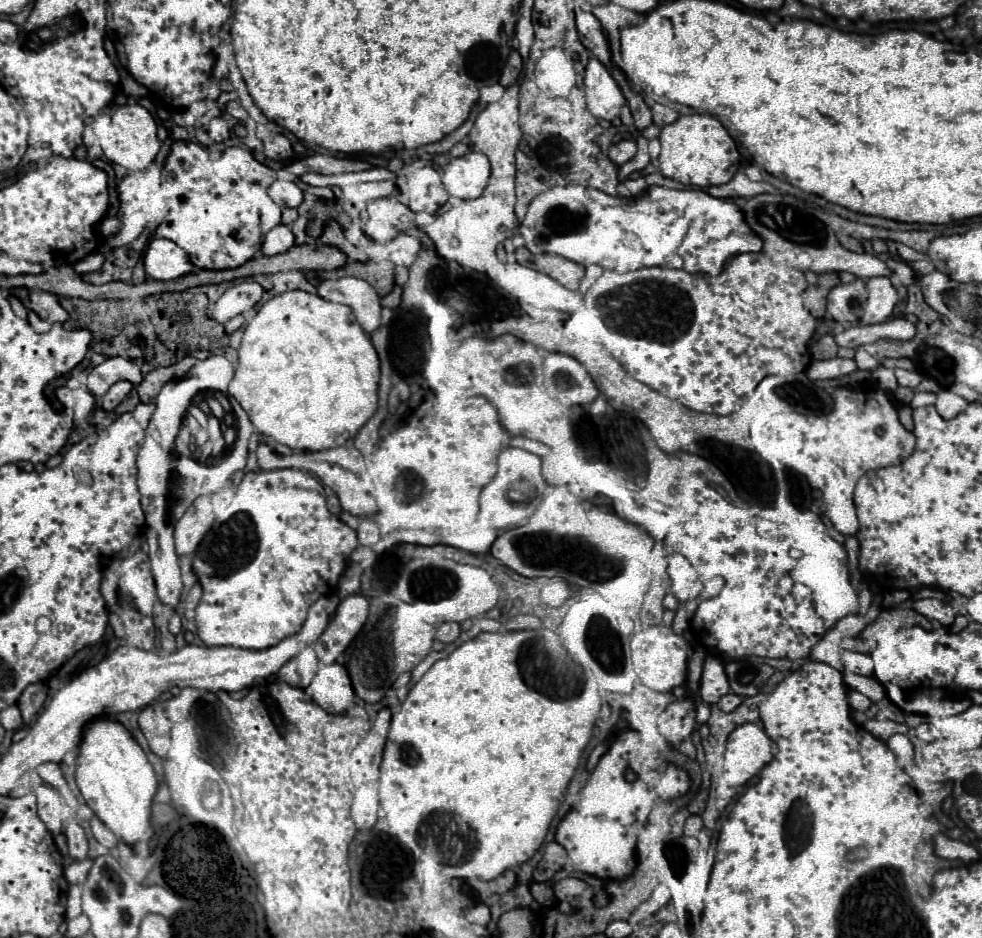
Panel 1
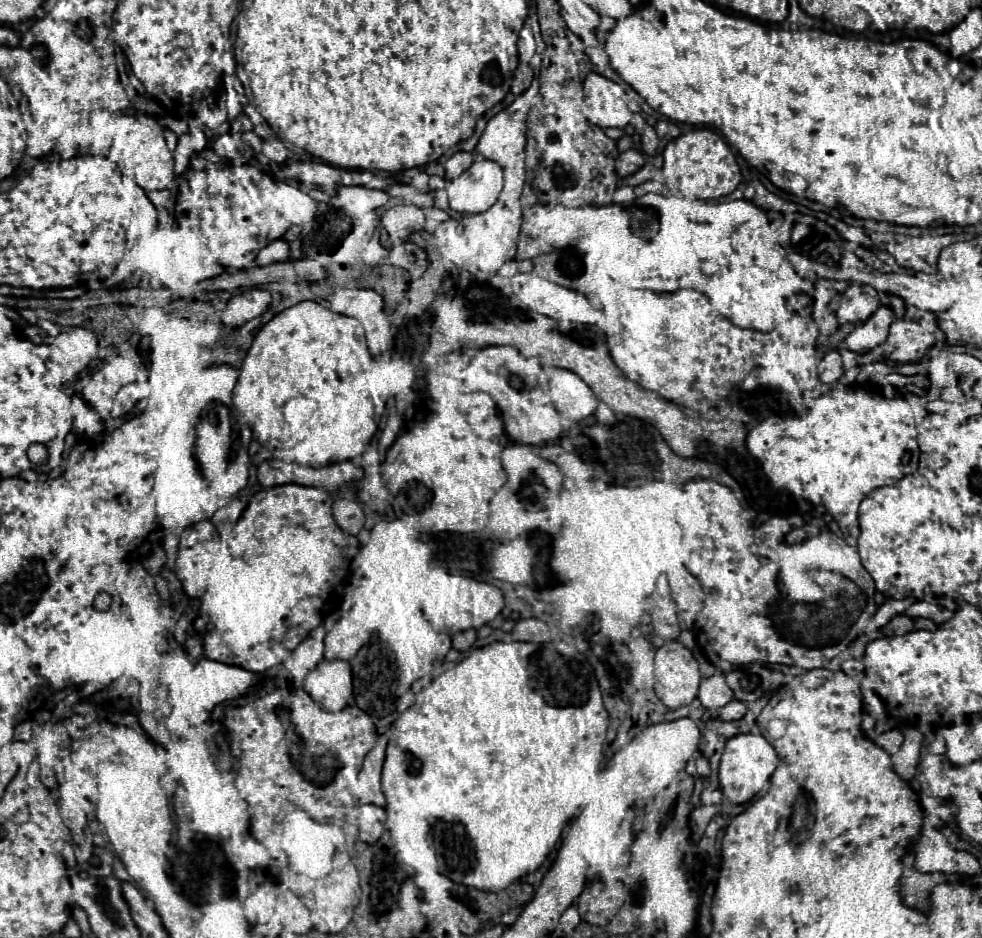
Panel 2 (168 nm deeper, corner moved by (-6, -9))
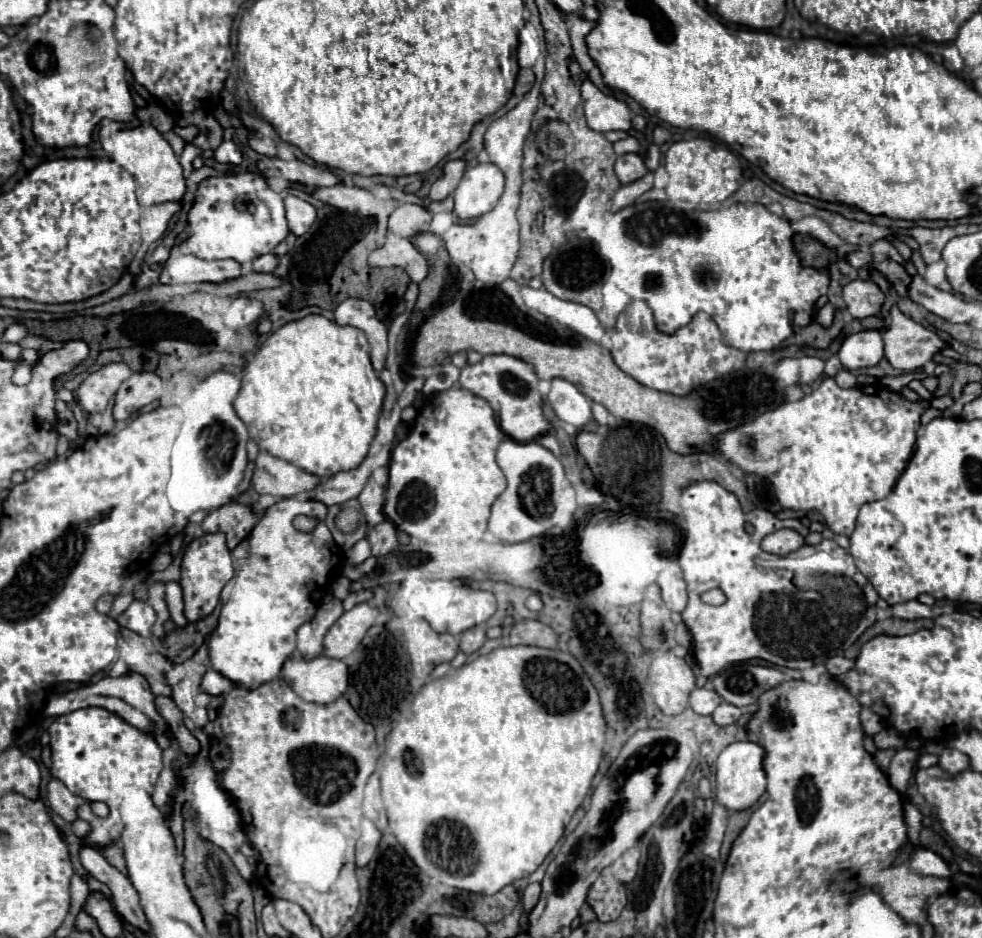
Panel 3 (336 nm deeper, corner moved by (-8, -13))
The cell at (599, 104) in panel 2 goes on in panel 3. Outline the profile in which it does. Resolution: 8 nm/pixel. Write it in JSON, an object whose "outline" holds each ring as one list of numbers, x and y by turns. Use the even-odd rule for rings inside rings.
{"outline":[[592,81,582,83,582,103,588,127,600,133,606,131,628,131,630,129,630,109,622,99,616,99,612,95,602,93]]}

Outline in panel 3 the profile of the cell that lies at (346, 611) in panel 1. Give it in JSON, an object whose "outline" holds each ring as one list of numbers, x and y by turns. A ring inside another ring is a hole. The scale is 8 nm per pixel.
{"outline":[[358,603,330,627,324,637,324,655,332,659,346,659,356,651,366,631,374,625,378,611,368,603]]}

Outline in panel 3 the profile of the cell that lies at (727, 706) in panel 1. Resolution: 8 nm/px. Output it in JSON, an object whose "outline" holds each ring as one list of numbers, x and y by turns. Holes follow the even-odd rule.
{"outline":[[722,703,722,705,718,705,716,711,712,713,714,723,720,725,720,727,732,725,732,723,736,723,740,717,742,717,742,709,738,709,736,705,730,705,730,703]]}

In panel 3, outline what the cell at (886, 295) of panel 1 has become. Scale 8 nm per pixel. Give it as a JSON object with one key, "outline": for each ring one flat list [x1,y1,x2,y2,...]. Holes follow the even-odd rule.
{"outline":[[878,329,860,331,842,343,838,357,844,367,848,369,860,369,860,367,872,367,884,357,884,341,882,333]]}

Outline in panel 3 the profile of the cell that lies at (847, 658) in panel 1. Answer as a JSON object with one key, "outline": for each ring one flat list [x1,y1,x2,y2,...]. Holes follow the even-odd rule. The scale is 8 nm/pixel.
{"outline":[[830,657,826,661,826,669,830,671,830,675,838,677,842,673,848,673,850,669,854,667,854,661,852,659,846,659,846,657]]}

